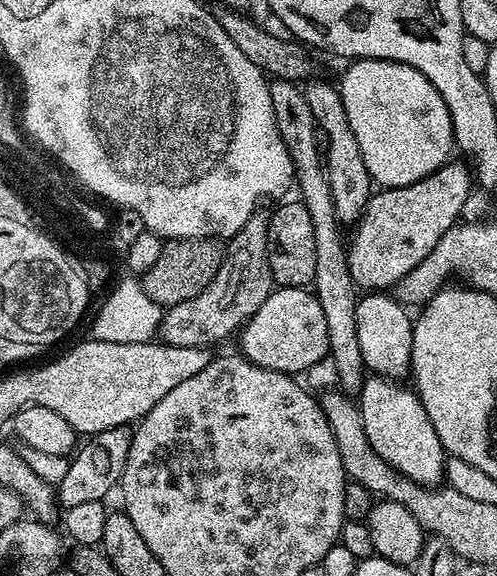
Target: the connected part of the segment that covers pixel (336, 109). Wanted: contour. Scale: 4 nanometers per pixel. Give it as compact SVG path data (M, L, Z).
M309 80L303 83L306 104L310 104L310 112L314 112L317 127L329 137L329 146L323 151L326 163L330 196L334 196L334 212L336 219L342 224L355 224L362 216L368 199L374 193L374 183L370 172L366 172L366 164L362 160L362 148L358 148L358 140L350 128L350 120L346 120L346 108L342 104L342 96L335 85L328 82Z

